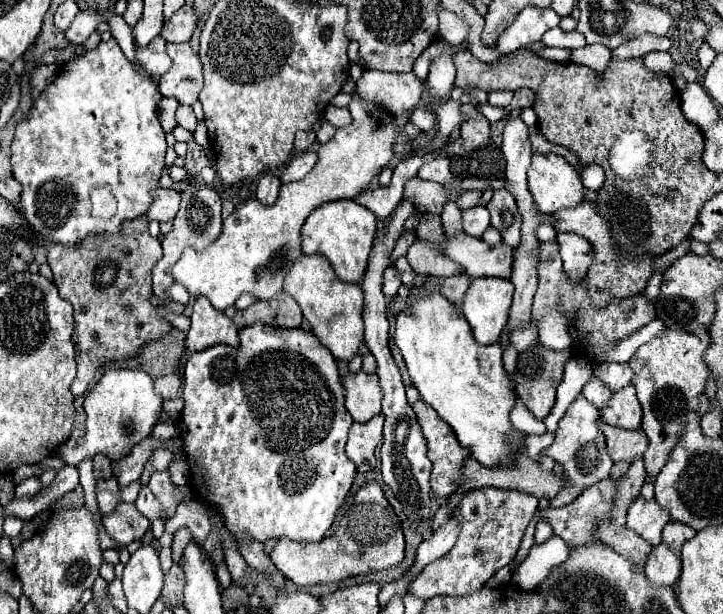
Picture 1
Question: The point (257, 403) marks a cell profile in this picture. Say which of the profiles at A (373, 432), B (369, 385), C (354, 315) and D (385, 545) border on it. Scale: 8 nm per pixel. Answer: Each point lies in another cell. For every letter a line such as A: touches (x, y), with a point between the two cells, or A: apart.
A: touches (345, 449)
B: touches (343, 401)
C: touches (323, 345)
D: touches (302, 543)

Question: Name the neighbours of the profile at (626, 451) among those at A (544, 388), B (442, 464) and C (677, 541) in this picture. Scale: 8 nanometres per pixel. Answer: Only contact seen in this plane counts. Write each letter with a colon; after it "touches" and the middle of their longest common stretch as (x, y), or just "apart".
A: apart
B: apart
C: apart

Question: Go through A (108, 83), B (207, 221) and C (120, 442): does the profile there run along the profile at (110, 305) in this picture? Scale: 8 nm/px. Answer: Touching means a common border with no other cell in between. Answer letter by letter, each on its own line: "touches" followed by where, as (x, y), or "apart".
A: touches (96, 233)
B: touches (154, 267)
C: touches (90, 387)

